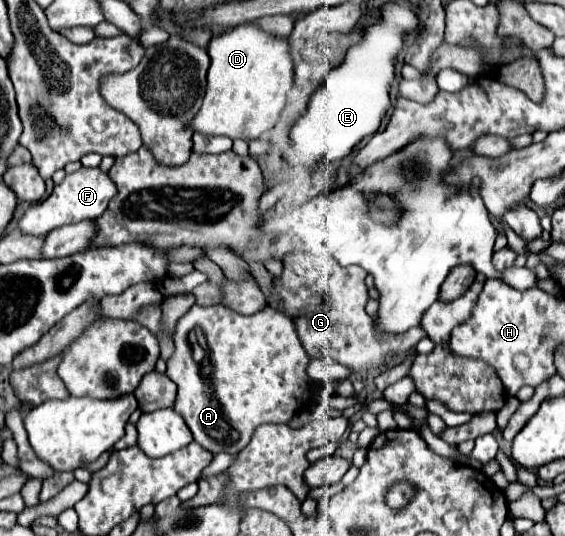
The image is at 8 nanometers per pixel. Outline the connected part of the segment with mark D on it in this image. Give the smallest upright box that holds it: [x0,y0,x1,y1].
[188,24,294,142]

